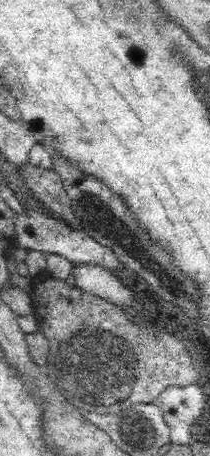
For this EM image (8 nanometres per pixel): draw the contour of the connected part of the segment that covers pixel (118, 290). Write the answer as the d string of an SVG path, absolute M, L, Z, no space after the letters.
M83 262L73 264L70 271L79 289L111 301L115 306L131 313L135 309L131 291L107 268L99 264Z

